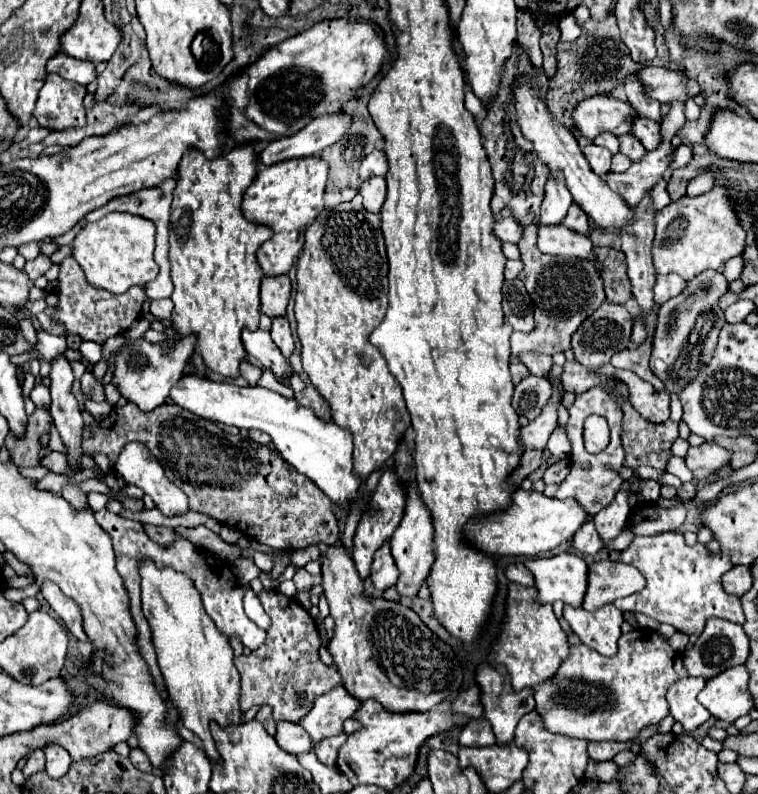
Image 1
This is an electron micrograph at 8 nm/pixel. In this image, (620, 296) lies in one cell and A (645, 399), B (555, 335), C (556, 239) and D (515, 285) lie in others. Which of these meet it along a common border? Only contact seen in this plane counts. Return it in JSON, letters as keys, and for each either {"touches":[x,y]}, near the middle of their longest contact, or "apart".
{"A":"apart","B":{"touches":[603,287]},"C":{"touches":[600,261]},"D":"apart"}

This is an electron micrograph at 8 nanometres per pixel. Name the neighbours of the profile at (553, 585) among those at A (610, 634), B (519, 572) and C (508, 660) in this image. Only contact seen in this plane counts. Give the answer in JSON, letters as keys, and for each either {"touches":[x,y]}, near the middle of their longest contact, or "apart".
{"A":{"touches":[572,606]},"B":{"touches":[529,570]},"C":{"touches":[538,599]}}

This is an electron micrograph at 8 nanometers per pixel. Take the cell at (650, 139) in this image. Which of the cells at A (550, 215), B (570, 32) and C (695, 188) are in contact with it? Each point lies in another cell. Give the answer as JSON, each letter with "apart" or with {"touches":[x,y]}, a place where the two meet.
{"A":"apart","B":"apart","C":"apart"}

